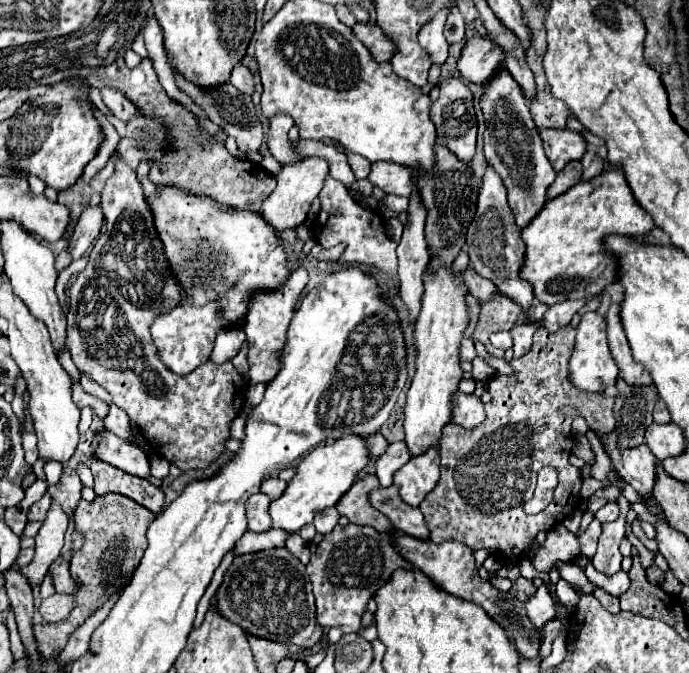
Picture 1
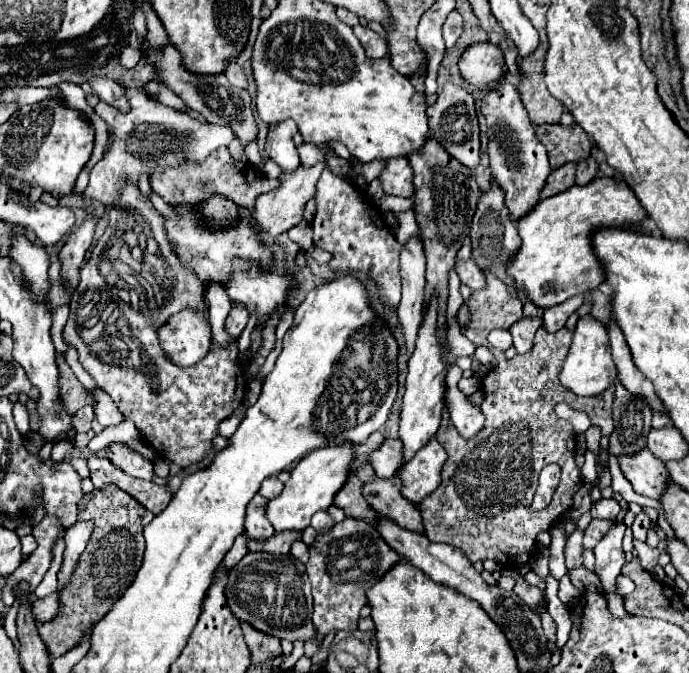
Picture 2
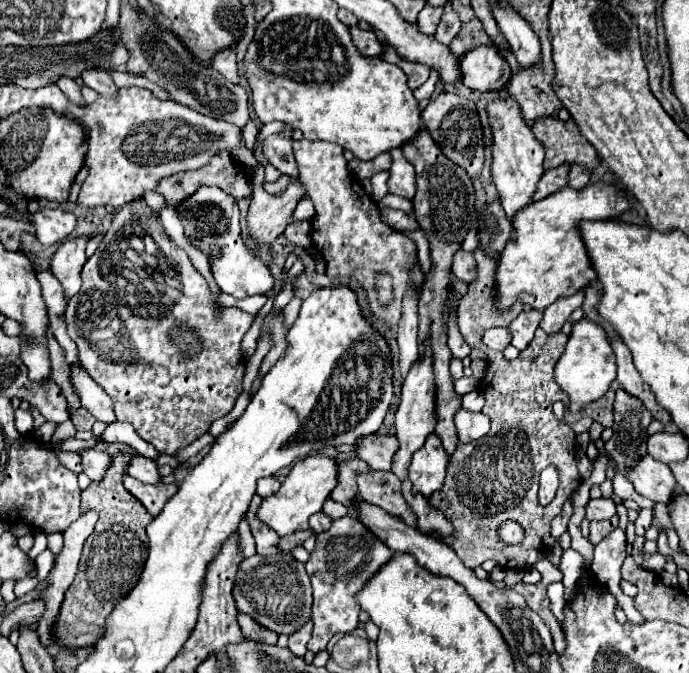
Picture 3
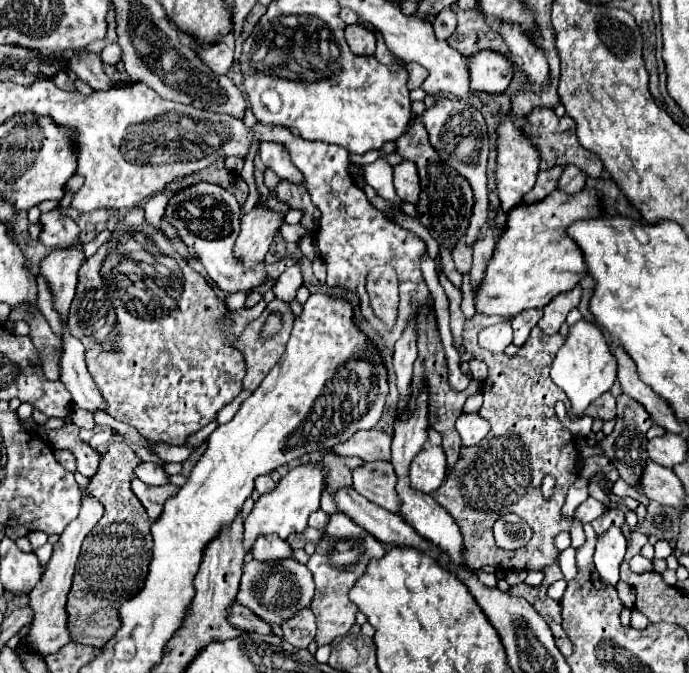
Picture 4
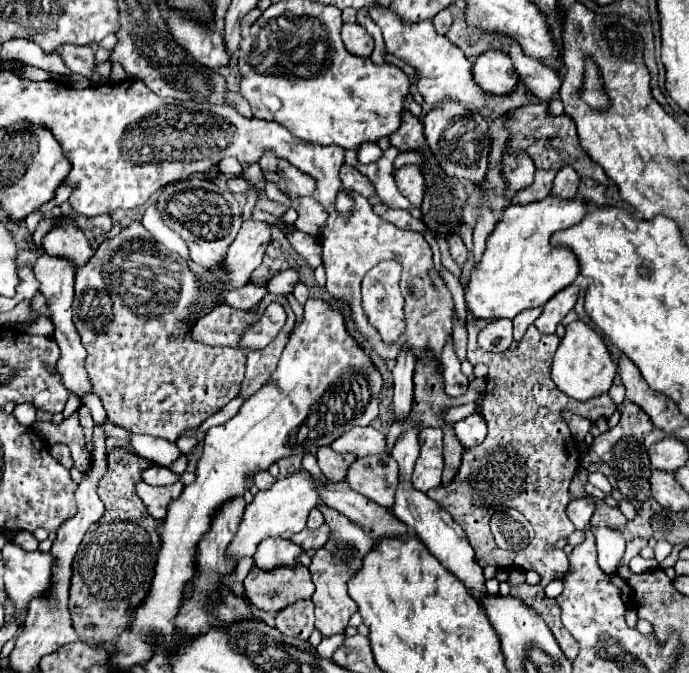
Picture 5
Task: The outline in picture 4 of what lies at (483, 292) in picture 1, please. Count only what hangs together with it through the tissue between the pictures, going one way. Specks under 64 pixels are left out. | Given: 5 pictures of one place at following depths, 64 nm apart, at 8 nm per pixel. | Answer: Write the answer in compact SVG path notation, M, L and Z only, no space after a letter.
M458 242L458 244L452 248L452 258L454 258L456 270L468 272L468 270L472 268L472 248L466 246L464 242Z

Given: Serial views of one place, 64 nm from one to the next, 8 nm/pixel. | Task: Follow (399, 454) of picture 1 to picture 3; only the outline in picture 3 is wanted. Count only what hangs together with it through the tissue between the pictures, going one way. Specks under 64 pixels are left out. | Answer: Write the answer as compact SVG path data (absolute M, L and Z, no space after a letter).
M368 434L356 442L356 456L362 458L372 470L390 470L396 452L396 438L382 434Z

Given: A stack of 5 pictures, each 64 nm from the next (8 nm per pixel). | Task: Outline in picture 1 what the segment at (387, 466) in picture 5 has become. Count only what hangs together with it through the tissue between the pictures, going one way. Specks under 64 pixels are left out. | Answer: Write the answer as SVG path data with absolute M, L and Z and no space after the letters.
M396 484L388 486L388 488L374 488L370 492L370 504L380 510L392 524L396 530L404 532L404 534L412 534L416 538L428 538L428 528L424 522L424 516L418 508L406 504L400 494Z

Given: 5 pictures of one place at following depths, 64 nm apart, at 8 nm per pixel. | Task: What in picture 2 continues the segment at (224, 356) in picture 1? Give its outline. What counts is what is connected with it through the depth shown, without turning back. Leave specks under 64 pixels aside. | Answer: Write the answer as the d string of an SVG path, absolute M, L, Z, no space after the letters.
M208 284L206 288L206 300L208 300L208 312L210 312L210 322L212 322L212 336L216 342L222 346L230 340L230 336L224 330L224 320L232 308L232 300L224 292L224 286L220 284Z

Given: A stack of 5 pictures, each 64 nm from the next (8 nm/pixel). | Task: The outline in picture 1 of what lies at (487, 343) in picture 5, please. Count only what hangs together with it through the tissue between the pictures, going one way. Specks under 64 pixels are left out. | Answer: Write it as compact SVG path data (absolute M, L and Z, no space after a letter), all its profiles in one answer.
M494 332L490 336L490 342L496 346L496 348L502 348L502 350L508 350L512 346L512 336L510 332Z

